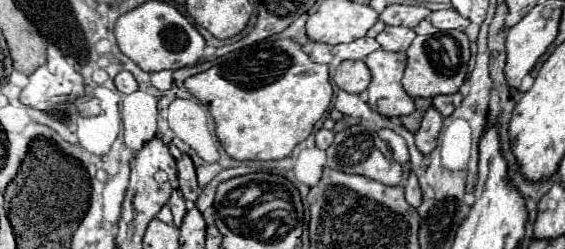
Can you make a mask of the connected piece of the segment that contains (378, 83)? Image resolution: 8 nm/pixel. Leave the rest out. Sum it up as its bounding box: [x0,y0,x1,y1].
[365,48,415,116]

